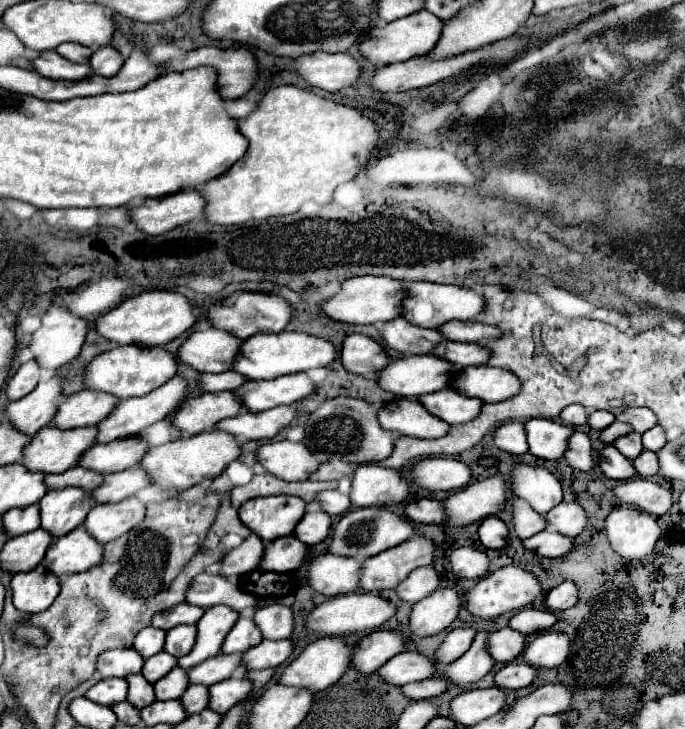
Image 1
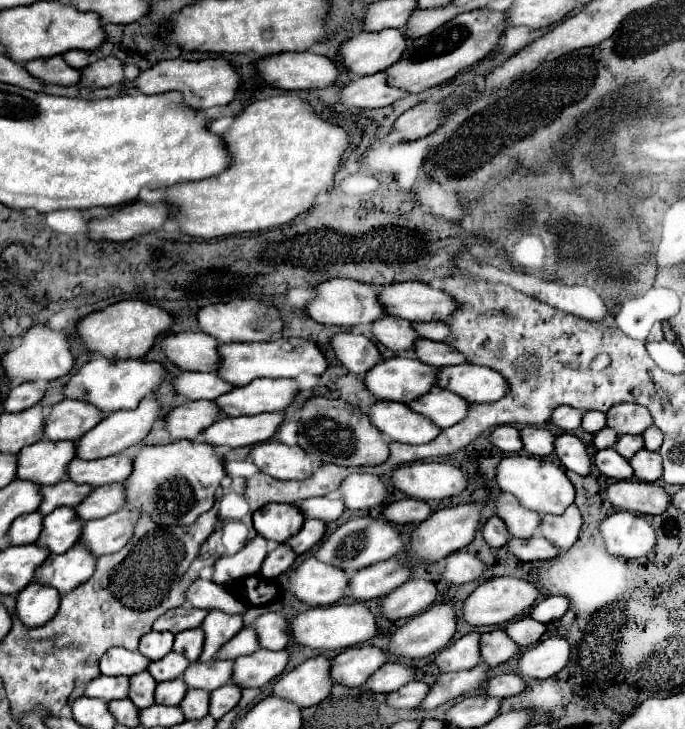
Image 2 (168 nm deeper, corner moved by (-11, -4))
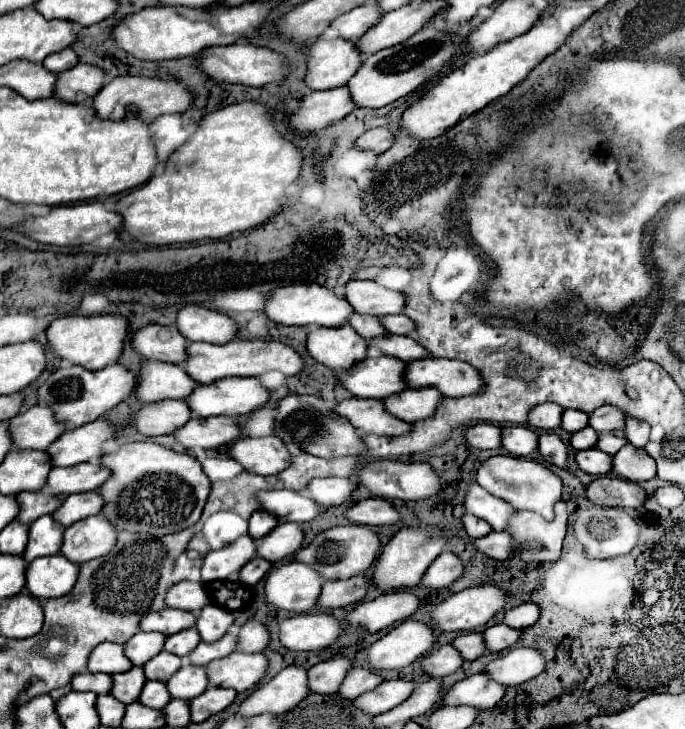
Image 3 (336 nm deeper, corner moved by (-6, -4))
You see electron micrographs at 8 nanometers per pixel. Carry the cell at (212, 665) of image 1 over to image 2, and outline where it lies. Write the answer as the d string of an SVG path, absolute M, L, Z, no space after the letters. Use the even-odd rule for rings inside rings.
M211 660L211 662L193 662L183 672L187 688L213 692L215 688L231 682L233 662L231 660Z

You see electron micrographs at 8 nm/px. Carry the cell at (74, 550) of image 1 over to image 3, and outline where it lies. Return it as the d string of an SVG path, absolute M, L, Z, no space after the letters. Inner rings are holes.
M62 554L36 558L26 570L26 590L36 598L60 598L70 594L76 584L80 566Z

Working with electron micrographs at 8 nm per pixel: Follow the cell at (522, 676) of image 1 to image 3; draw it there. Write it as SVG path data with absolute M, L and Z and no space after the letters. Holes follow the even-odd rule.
M476 674L470 678L464 678L456 682L444 696L444 704L448 706L460 706L460 704L470 704L476 706L478 710L492 708L502 700L506 694L506 686L500 686L488 674Z

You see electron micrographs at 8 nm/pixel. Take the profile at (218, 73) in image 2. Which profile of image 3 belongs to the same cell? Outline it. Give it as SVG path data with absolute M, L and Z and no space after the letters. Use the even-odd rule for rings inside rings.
M118 76L110 84L106 84L100 94L96 94L92 106L100 118L106 120L122 120L126 116L126 106L134 104L144 122L154 122L162 114L182 114L194 102L192 90L178 90L176 78L146 78L146 76Z

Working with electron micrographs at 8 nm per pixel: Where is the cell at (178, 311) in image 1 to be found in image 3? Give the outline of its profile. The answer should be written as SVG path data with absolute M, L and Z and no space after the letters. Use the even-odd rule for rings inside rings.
M96 314L96 316L62 316L56 318L48 330L46 338L52 344L54 352L70 360L78 366L86 366L90 370L102 370L110 364L116 364L120 354L124 352L126 340L130 332L130 322L124 314Z

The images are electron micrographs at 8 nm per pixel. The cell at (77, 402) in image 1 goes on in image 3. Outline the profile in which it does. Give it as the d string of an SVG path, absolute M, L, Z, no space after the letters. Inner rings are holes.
M36 404L10 420L10 432L16 448L46 450L54 440L62 436L64 430L66 422L58 422L54 412L44 404Z

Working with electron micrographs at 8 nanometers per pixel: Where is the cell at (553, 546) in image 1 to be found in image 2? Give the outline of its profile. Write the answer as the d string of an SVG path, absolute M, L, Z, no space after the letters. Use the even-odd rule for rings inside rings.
M511 538L511 542L507 542L507 550L523 562L549 560L549 558L555 558L559 552L545 538L525 538L525 540L523 538Z

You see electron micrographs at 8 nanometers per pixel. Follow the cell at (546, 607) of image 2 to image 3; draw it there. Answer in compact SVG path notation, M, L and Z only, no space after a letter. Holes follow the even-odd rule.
M528 602L528 604L522 604L522 606L506 612L504 624L512 626L512 628L518 628L518 630L524 630L524 628L536 624L538 618L540 618L540 606Z

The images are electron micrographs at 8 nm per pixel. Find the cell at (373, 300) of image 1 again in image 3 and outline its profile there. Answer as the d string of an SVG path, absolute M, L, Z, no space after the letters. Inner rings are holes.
M290 284L276 288L270 294L270 300L264 308L268 318L272 318L278 324L286 326L324 326L324 328L336 328L348 322L348 318L354 314L354 308L350 302L346 302L344 294L336 294L326 286L320 284Z

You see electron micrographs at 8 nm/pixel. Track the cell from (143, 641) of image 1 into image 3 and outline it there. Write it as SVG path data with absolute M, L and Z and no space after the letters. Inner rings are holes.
M138 632L126 642L126 656L134 666L144 666L150 658L162 652L166 636L160 632Z

